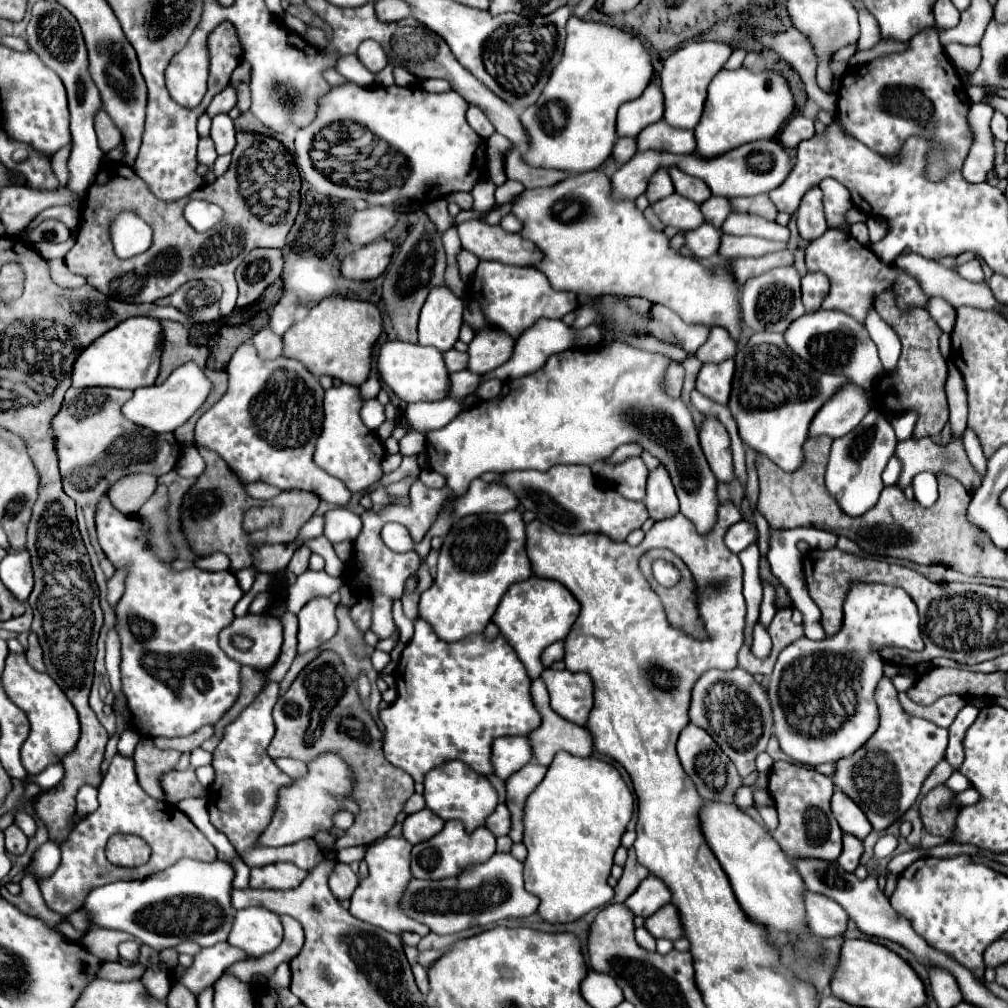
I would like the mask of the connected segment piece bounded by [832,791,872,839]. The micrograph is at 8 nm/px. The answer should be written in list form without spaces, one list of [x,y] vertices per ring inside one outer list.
[[[834,791],[834,795],[832,795],[832,813],[834,813],[840,829],[848,835],[864,839],[872,831],[872,825],[868,823],[862,809],[850,797],[846,797],[842,791]]]

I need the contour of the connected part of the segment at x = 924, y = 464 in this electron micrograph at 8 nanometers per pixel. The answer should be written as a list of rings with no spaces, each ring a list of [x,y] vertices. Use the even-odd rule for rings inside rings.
[[[922,437],[922,439],[906,439],[906,441],[900,441],[896,445],[894,455],[902,463],[902,471],[900,471],[900,477],[898,477],[898,487],[902,487],[902,489],[906,489],[910,485],[910,479],[916,473],[920,473],[920,471],[930,471],[934,475],[942,475],[942,473],[944,475],[950,475],[950,477],[962,481],[966,485],[966,489],[970,489],[970,491],[976,491],[980,487],[980,483],[982,483],[980,475],[972,469],[970,461],[968,461],[968,457],[964,453],[963,441],[960,441],[960,439],[952,439],[946,447],[940,447],[940,445],[932,443],[928,437]]]

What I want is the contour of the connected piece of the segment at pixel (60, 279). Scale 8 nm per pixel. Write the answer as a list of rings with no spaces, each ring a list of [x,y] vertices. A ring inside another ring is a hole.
[[[64,259],[50,261],[50,275],[52,275],[52,281],[62,287],[80,287],[86,283],[84,277],[78,277],[76,273],[70,273],[70,269],[66,269]]]

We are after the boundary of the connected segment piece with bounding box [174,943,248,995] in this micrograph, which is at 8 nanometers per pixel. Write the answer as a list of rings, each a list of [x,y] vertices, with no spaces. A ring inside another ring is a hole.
[[[228,943],[204,947],[196,955],[194,965],[190,969],[186,969],[180,977],[176,977],[174,983],[182,983],[194,995],[200,995],[206,987],[210,987],[212,983],[218,981],[218,977],[222,975],[224,969],[228,969],[232,963],[244,961],[244,959],[248,959],[248,955],[242,953],[240,949],[234,949]]]

